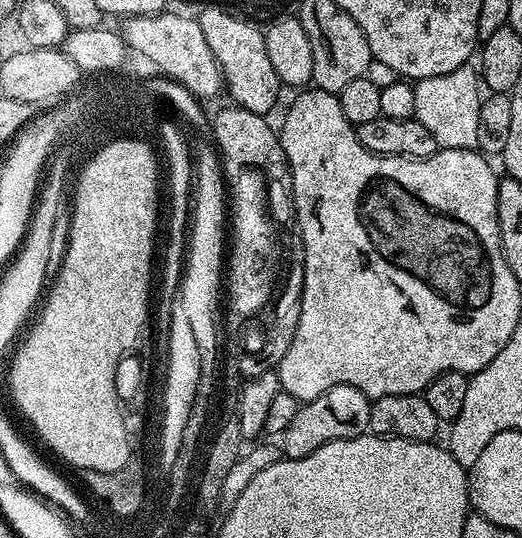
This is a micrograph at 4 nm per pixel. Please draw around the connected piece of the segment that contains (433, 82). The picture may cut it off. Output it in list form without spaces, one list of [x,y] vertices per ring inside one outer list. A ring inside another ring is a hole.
[[[468,63],[449,71],[449,75],[433,75],[414,82],[414,118],[433,131],[440,149],[475,149],[477,146],[477,111],[481,100],[481,81],[474,64]]]

